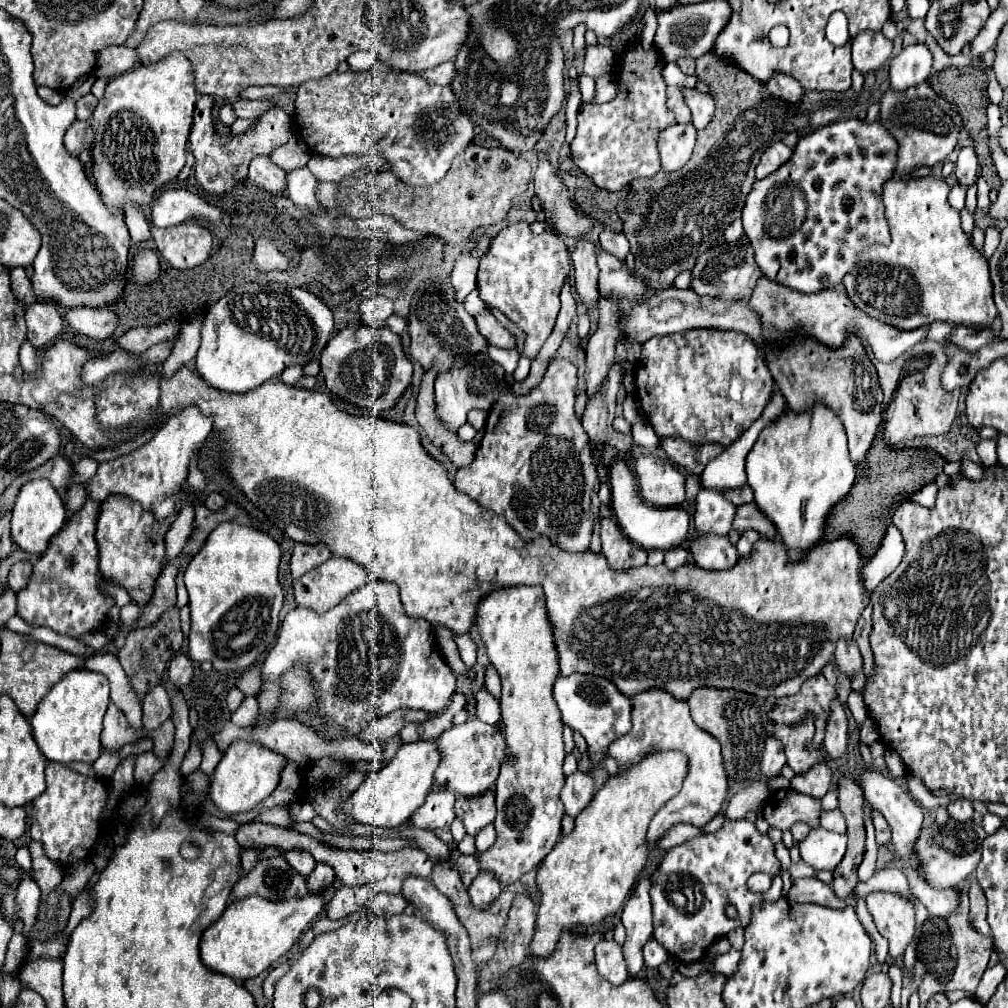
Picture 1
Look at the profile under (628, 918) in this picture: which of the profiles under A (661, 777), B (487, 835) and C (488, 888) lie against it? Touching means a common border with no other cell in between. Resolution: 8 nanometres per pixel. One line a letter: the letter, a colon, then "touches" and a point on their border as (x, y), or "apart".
A: touches (630, 892)
B: apart
C: apart

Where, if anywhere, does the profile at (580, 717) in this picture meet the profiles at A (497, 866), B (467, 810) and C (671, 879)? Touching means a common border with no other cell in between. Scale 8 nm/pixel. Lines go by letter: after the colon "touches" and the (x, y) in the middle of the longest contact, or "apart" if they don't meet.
A: touches (555, 701)
B: apart
C: apart

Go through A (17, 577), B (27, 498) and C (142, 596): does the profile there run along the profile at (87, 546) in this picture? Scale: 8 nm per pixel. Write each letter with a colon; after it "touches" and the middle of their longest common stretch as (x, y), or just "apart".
A: touches (28, 580)
B: touches (51, 539)
C: touches (96, 543)

